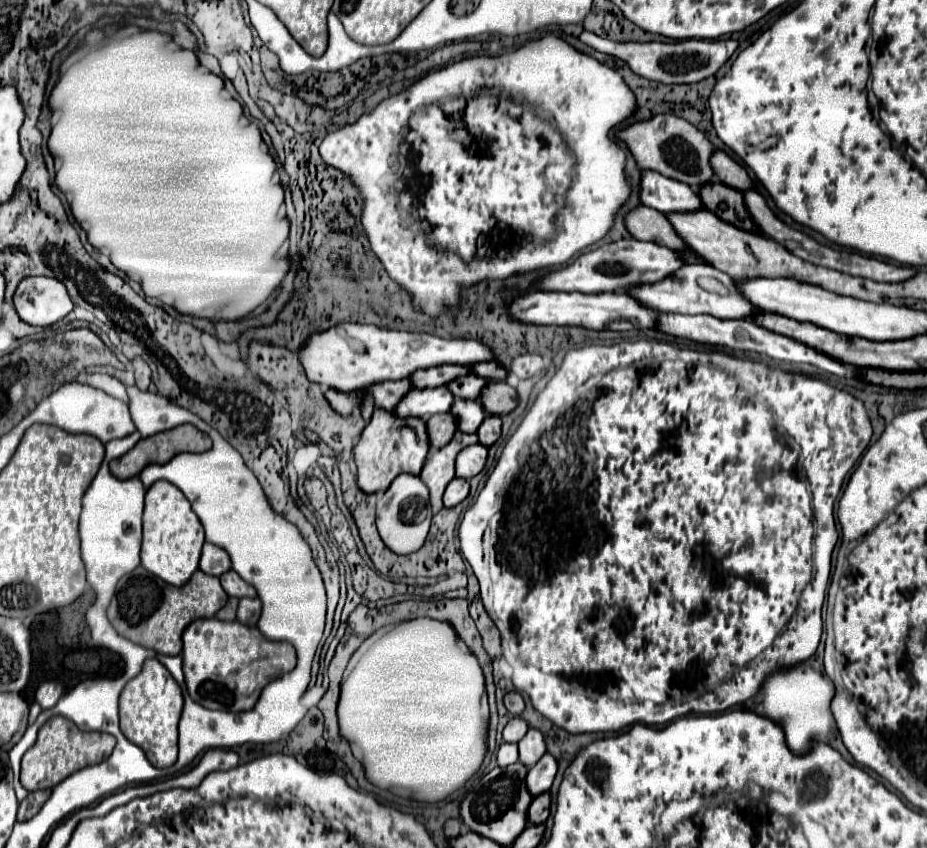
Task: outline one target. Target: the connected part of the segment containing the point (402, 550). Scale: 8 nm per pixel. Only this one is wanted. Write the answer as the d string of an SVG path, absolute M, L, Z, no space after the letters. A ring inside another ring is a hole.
M401 473L389 485L389 489L377 501L377 529L383 543L399 555L409 555L421 549L431 525L431 505L429 505L429 489L427 485L411 473Z

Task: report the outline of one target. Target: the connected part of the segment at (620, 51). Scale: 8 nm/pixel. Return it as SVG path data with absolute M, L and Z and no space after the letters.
M583 31L579 39L601 53L623 59L625 63L629 63L633 73L659 83L697 83L707 77L713 77L729 61L733 51L739 47L735 39L717 39L717 41L689 39L689 41L677 41L677 43L615 43L591 31Z

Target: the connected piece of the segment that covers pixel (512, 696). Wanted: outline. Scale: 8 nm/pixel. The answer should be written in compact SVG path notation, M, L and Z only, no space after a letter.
M509 691L509 693L505 693L505 707L507 707L513 715L521 715L523 709L525 709L523 697L521 697L517 691Z

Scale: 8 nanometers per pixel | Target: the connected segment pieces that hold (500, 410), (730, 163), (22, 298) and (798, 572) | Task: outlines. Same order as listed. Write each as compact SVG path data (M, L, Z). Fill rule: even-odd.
M495 381L489 383L487 389L483 389L483 407L489 415L507 415L511 413L517 403L519 403L519 395L517 391L513 393L513 387L509 387L505 381Z
M715 151L711 157L711 165L715 169L715 175L729 187L733 189L741 189L741 191L749 191L753 189L753 181L747 175L747 171L735 163L727 153L723 151Z
M27 277L15 291L19 317L35 327L47 327L73 311L73 301L65 285L53 277Z
M583 327L583 342L584 342L584 344L583 344L583 346L582 346L582 347L581 347L581 349L573 349L573 351L569 351L569 353L567 353L567 355L565 355L565 359L563 359L563 363L561 363L561 367L559 367L559 371L557 371L557 373L555 373L555 377L553 377L553 379L551 379L551 381L549 381L549 383L547 383L547 387L545 387L545 389L543 389L543 391L541 391L541 393L539 393L539 395L537 395L537 399L535 399L535 403L533 403L533 407L531 407L531 409L529 409L529 413L527 413L527 415L525 415L525 419L523 419L523 421L521 421L521 425L519 425L519 429L517 429L517 431L515 431L515 433L513 433L513 437L511 437L511 439L509 439L509 443L507 443L507 447L504 447L504 449L503 449L503 455L501 455L501 456L500 456L500 458L499 458L499 460L498 460L498 462L497 462L497 465L496 465L496 467L495 467L495 471L493 471L493 475L491 475L491 477L489 477L489 479L487 479L487 483L485 483L485 487L483 487L483 491L481 491L481 493L479 493L479 497L477 497L477 501L475 501L475 505L473 505L473 507L471 507L471 509L467 509L467 513L465 513L465 517L463 517L463 521L461 521L461 525L459 525L459 539L461 539L461 551L463 551L463 557L465 557L465 559L467 559L467 561L469 561L469 565L471 565L471 567L473 567L473 571L475 571L475 575L477 575L477 579L479 579L479 585L481 585L481 599L483 599L483 605L487 605L487 597L491 597L491 609L487 609L487 613L489 613L489 617L491 617L491 619L493 619L493 621L497 621L497 629L499 629L499 631L501 631L501 639L503 639L503 645L505 645L505 647L503 647L503 651L505 651L505 653L503 653L503 655L505 655L505 661L507 661L507 663L509 663L509 665L511 665L511 667L513 667L513 685L515 685L515 689L517 689L517 691L519 691L519 693L527 693L527 695L529 695L529 699L531 699L531 703L533 703L533 707L535 707L535 709L537 709L537 711L539 711L539 713L541 713L541 715L543 715L543 717L547 717L547 719L551 719L551 721L553 721L553 723L555 723L555 725L557 725L557 727L561 727L561 729L565 729L565 731L569 731L569 733L599 733L599 731L601 731L601 733L609 733L609 732L610 732L610 733L612 733L612 732L617 732L617 731L619 731L619 730L621 730L621 729L623 729L623 727L629 727L629 725L635 725L635 723L643 723L643 725L661 725L661 723L669 723L669 721L671 721L671 719L677 719L677 717L683 717L683 715L691 715L691 713L703 713L703 715L709 715L709 713L721 713L721 711L725 711L725 709L729 709L729 707L733 707L733 705L739 705L739 703L745 703L745 701L747 701L747 699L751 699L751 697L753 697L753 695L755 695L755 693L757 693L757 691L759 691L759 687L761 687L761 683L763 683L763 681L765 681L765 675L767 675L767 673L771 673L771 671L775 671L775 669L779 669L779 667L789 667L789 665L795 665L795 663L801 663L801 661L805 661L805 659L809 659L809 657L811 657L811 655L813 655L813 653L815 653L815 649L817 649L817 645L819 645L819 639L821 639L821 633L823 633L823 619L821 619L821 607L823 607L823 599L824 599L824 600L825 600L825 587L827 587L827 581L828 581L828 582L829 582L829 579L830 579L830 575L831 575L831 557L832 557L832 553L833 553L833 549L834 549L834 547L835 547L835 543L837 543L837 541L838 541L838 538L839 538L839 535L838 535L838 532L837 532L837 529L836 529L836 526L835 526L835 519L834 519L834 515L833 515L833 512L834 512L834 505L835 505L835 499L837 499L837 495L839 495L839 491L841 491L841 485L843 485L843 479L845 479L845 475L847 475L847 473L849 473L849 471L851 471L851 469L853 469L853 465L855 465L855 463L857 463L857 459L859 459L859 457L861 457L861 455L863 455L863 451L865 451L865 449L867 449L867 445L869 445L869 441L871 441L871 421L869 421L869 415L867 415L867 411L865 411L865 407L863 407L863 403L861 403L861 401L859 401L859 399L855 399L855 397L853 397L853 395L849 395L849 393L845 393L845 391L844 391L844 390L841 390L841 389L838 389L838 388L836 388L836 387L834 387L834 386L831 386L831 385L830 385L830 384L828 384L828 383L827 383L827 382L825 382L825 381L823 381L823 380L820 380L820 379L817 379L817 378L815 378L815 377L809 377L809 375L805 375L805 373L801 373L801 371L795 371L795 369L783 369L783 367L771 367L771 365L759 365L759 367L761 367L761 371L759 371L759 375L755 375L755 369L753 369L753 375L747 375L747 373L745 373L745 375L741 375L741 379L737 379L737 377L739 377L739 364L738 364L738 365L737 365L737 368L736 368L736 364L735 364L735 366L733 366L733 365L734 365L734 364L733 364L733 363L734 363L734 362L733 362L733 361L735 361L735 360L736 360L736 361L738 361L738 362L739 362L739 358L737 358L737 357L735 357L735 356L734 356L734 355L733 355L733 354L729 354L729 353L727 353L727 352L725 352L725 351L722 351L722 350L713 350L713 351L705 351L705 350L704 350L704 351L703 351L703 350L700 350L700 349L697 349L697 350L696 350L696 349L695 349L695 348L692 348L692 347L688 347L688 348L685 348L685 347L683 347L683 348L682 348L682 349L681 349L681 348L679 348L679 347L678 347L678 346L677 346L677 345L675 345L675 344L674 344L674 343L670 343L670 342L666 342L666 341L662 341L662 340L661 340L661 341L660 341L660 340L655 340L655 339L640 339L640 340L637 340L637 341L629 341L629 340L624 340L624 339L623 339L623 340L622 340L622 342L620 342L620 343L616 343L616 344L614 344L614 345L607 345L607 346L606 346L606 345L602 345L602 341L601 341L601 342L600 342L600 341L589 341L589 339L587 339L587 331L596 331L596 330L591 330L591 329L587 329L587 328L584 328L584 327ZM507 481L513 481L513 489L509 489L509 491L507 491ZM485 533L511 533L511 557L499 557L499 567L497 567L497 563L495 563L495 561L493 561L493 563L491 563L491 557L487 557L487 555L489 555L489 553L487 553L487 551L485 551L485 543L483 543L483 539L485 539ZM715 537L719 537L719 539L723 539L723 541L725 541L725 543L727 543L727 547L729 547L729 551L725 551L725 549L721 549L721 553L719 553L719 551L717 551L717 549L719 549L719 547L715 547L715 545L709 545L709 541L707 541L707 539L715 539Z

